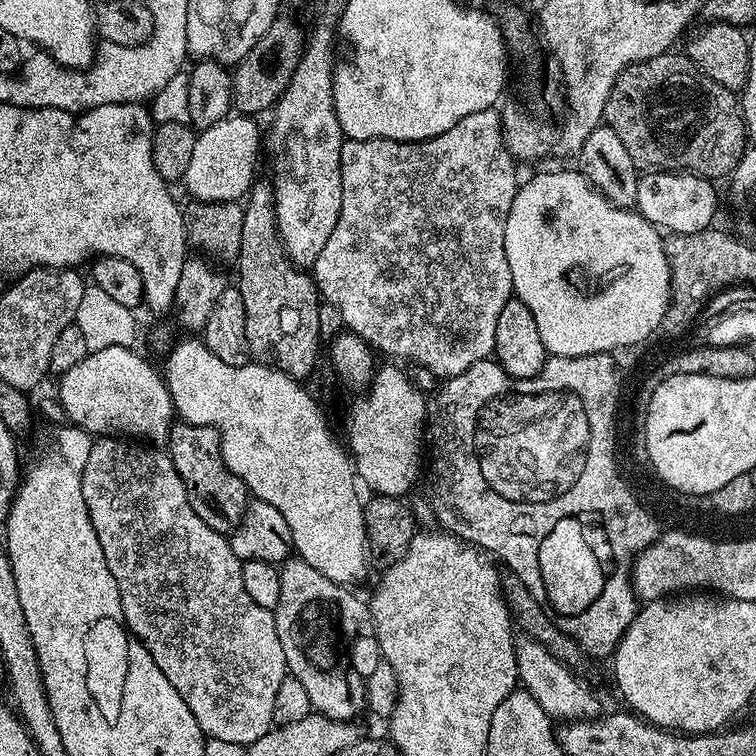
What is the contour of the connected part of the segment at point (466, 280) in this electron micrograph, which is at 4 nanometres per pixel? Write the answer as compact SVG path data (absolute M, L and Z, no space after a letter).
M496 108L478 109L474 113L468 113L454 126L450 126L446 134L438 134L429 140L345 139L342 146L342 210L338 214L338 222L334 222L334 230L330 233L326 246L322 246L322 254L318 254L310 269L321 297L336 304L342 312L345 329L357 332L377 353L385 352L388 356L413 360L426 371L440 376L439 378L457 376L474 366L474 362L489 359L496 351L494 330L498 327L498 314L502 314L502 306L506 306L506 302L514 296L510 262L506 262L504 227L510 214L510 206L516 197L516 167L517 161L504 145L504 122Z

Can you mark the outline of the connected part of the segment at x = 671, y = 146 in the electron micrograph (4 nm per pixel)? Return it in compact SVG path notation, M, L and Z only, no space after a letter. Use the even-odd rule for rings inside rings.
M663 52L658 58L626 66L606 98L603 123L618 134L637 169L731 177L746 147L737 93L710 82L687 55L678 52Z

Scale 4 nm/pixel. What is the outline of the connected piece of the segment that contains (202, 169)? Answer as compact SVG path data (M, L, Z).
M229 114L222 122L203 129L194 142L194 155L182 181L196 202L240 202L257 179L256 155L262 152L262 128L248 114Z

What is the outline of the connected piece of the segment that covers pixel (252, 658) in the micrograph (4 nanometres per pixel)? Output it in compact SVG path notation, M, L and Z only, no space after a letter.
M118 436L93 439L90 458L80 472L82 498L86 498L102 554L106 554L106 566L118 582L129 633L158 662L158 670L170 678L170 686L182 694L205 737L247 746L274 726L274 698L278 685L289 675L276 618L273 609L258 606L246 594L242 561L234 554L229 537L215 532L194 514L192 499L174 470L174 462L167 451L156 448Z

